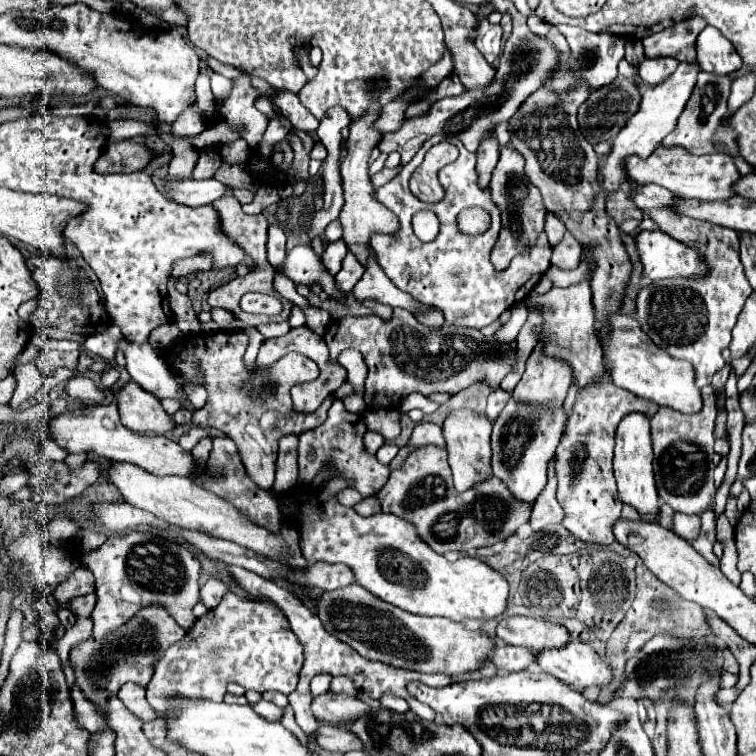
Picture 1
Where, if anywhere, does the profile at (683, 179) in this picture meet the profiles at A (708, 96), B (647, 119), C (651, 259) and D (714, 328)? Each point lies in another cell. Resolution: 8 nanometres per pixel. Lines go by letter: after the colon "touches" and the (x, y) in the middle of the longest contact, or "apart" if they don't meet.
A: touches (705, 154)
B: touches (638, 156)
C: apart
D: touches (656, 184)

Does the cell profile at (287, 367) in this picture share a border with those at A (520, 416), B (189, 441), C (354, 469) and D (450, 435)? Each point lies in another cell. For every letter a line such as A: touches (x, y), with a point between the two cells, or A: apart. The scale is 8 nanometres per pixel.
A: apart
B: touches (199, 426)
C: touches (319, 424)
D: apart

